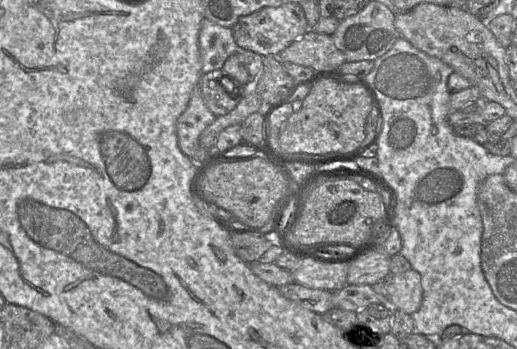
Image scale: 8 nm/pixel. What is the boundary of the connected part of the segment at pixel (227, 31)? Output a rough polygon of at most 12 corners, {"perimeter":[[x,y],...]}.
{"perimeter":[[206,18],[199,49],[202,74],[222,69],[244,50],[232,28]]}

